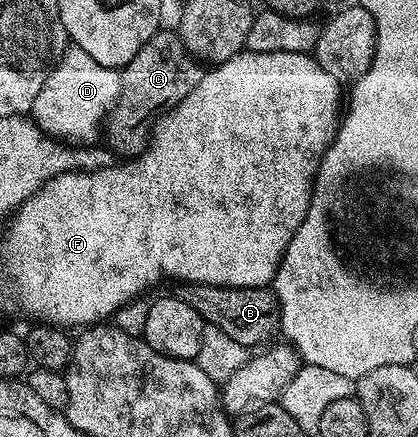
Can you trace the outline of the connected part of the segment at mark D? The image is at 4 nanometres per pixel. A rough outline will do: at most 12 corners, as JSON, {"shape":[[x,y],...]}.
{"shape":[[71,46],[29,113],[47,136],[91,146],[122,75]]}

